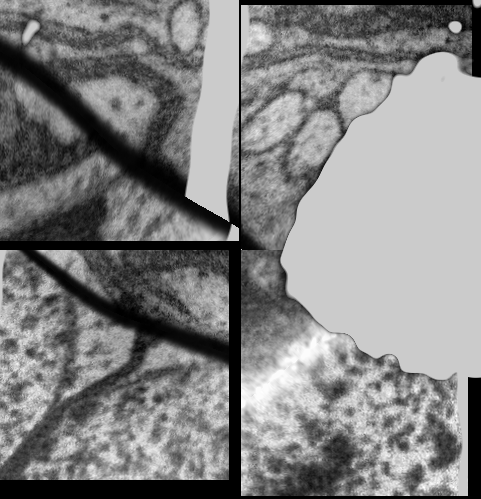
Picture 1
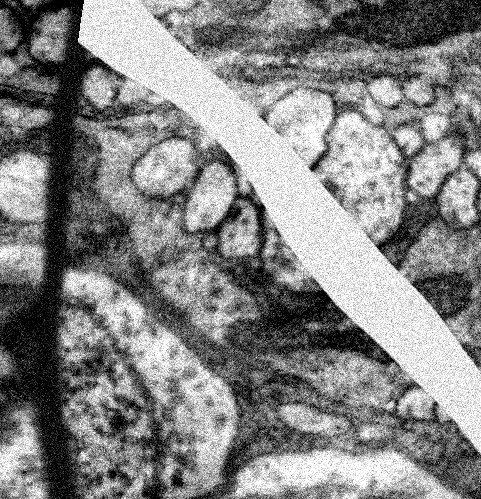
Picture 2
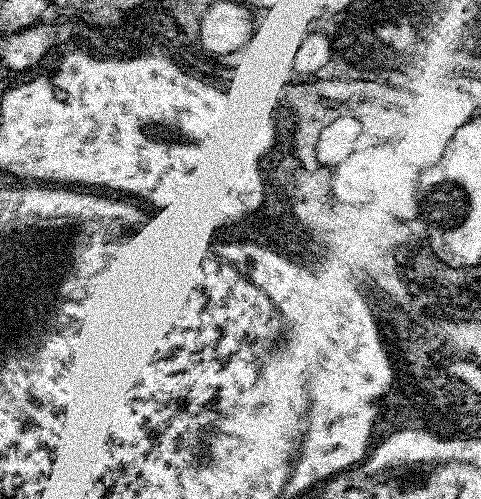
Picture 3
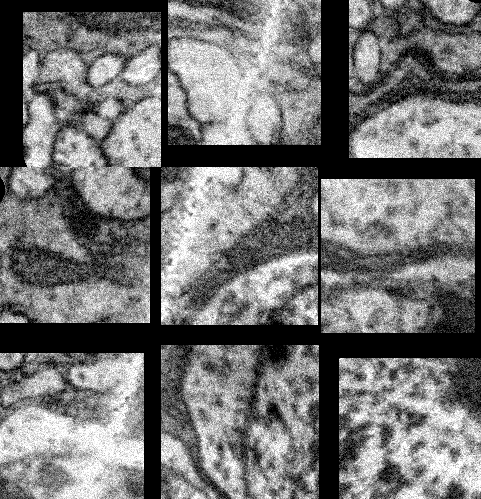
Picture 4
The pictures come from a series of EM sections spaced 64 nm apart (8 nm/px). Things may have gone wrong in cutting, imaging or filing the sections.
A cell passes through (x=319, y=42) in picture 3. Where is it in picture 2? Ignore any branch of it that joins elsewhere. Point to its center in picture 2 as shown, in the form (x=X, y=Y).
(x=133, y=91)

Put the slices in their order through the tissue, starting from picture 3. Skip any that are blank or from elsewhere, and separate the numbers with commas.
3, 4, 1, 2

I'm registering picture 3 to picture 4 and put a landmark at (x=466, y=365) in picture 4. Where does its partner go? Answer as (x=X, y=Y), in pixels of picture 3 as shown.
(x=54, y=285)

